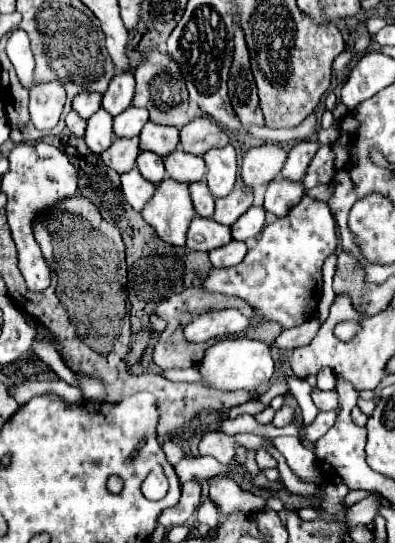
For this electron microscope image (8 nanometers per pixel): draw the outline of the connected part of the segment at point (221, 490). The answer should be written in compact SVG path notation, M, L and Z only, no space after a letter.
M230 475L213 478L209 484L210 500L224 516L236 514L236 512L258 512L266 506L266 500L262 496L244 492Z

